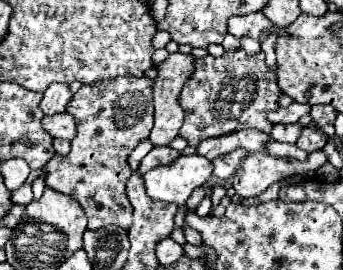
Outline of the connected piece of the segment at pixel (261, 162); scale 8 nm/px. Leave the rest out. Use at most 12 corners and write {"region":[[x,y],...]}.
{"region":[[247,154],[233,176],[235,194],[251,198],[293,174],[313,174],[327,162]]}

